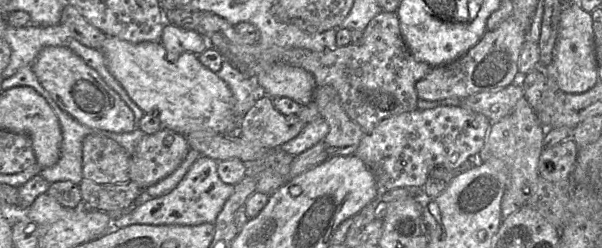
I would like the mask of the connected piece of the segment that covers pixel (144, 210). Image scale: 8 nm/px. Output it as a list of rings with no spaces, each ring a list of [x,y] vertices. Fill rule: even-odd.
[[[198,154],[184,178],[169,193],[148,198],[136,203],[134,209],[113,220],[115,230],[133,224],[147,225],[199,225],[214,223],[227,199],[233,194],[235,185],[224,183],[217,173],[217,161]]]

